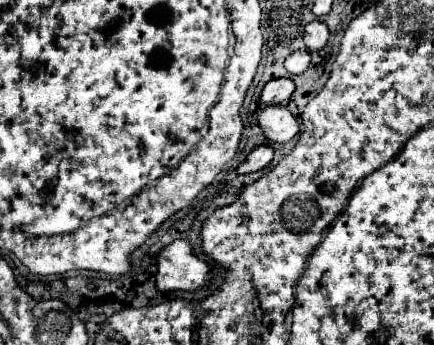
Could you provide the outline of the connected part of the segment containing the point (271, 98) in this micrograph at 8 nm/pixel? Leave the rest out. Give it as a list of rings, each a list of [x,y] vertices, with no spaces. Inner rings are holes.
[[[275,78],[265,84],[261,102],[263,104],[285,104],[295,90],[295,84],[291,78]]]

